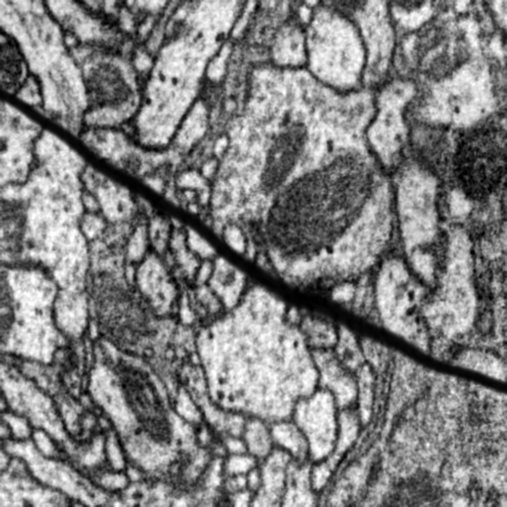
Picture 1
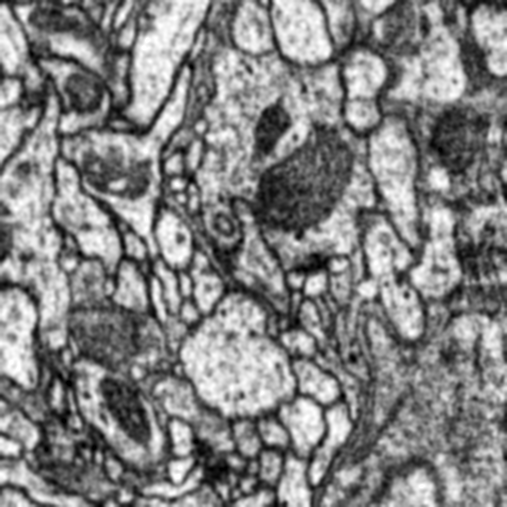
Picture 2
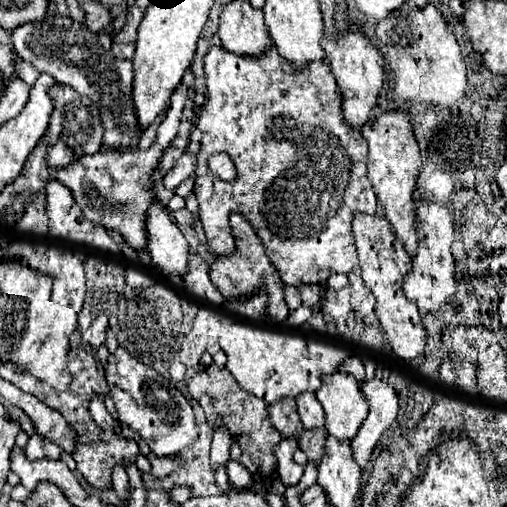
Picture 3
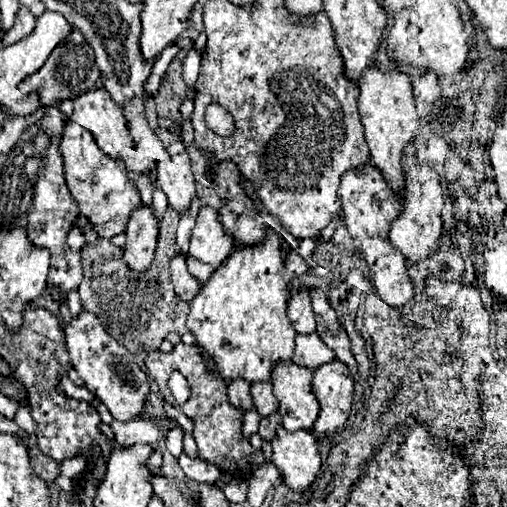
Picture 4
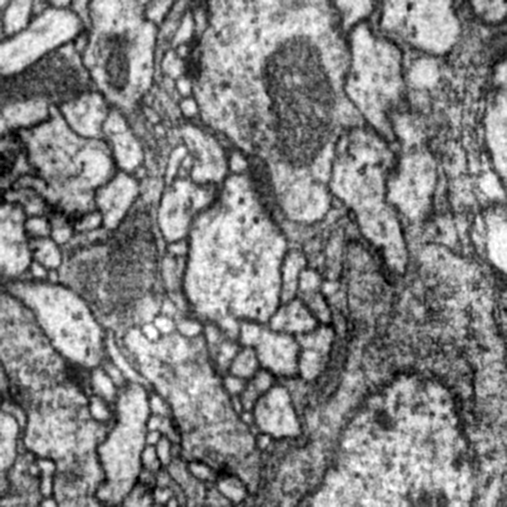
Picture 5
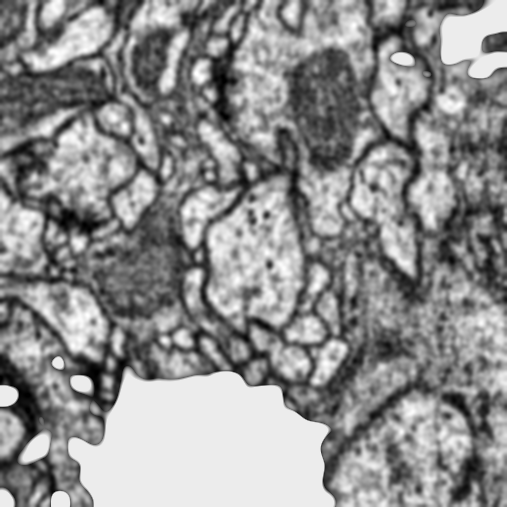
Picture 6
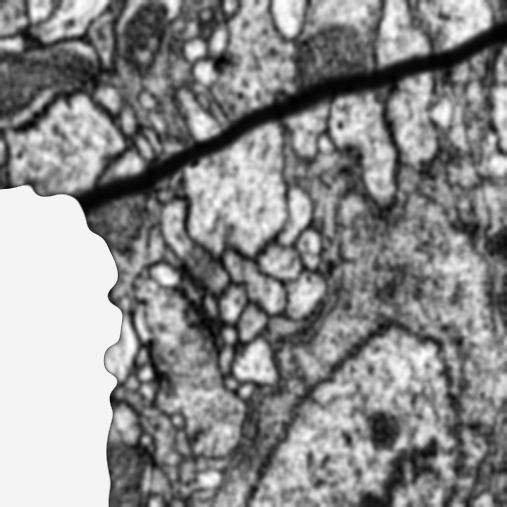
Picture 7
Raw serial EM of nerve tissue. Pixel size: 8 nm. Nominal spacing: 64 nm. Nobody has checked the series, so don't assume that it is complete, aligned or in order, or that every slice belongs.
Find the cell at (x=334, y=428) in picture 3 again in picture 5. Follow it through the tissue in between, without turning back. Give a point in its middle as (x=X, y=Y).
(x=277, y=353)

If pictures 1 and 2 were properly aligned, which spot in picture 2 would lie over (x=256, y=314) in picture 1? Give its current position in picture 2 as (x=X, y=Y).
(x=233, y=333)

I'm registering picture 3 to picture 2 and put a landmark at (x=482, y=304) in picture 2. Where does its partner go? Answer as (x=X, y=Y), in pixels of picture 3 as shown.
(x=480, y=323)

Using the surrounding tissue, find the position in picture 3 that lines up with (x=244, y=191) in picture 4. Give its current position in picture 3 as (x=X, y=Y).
(x=254, y=239)

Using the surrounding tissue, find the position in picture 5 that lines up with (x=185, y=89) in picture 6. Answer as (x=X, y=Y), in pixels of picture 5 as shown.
(x=158, y=77)

